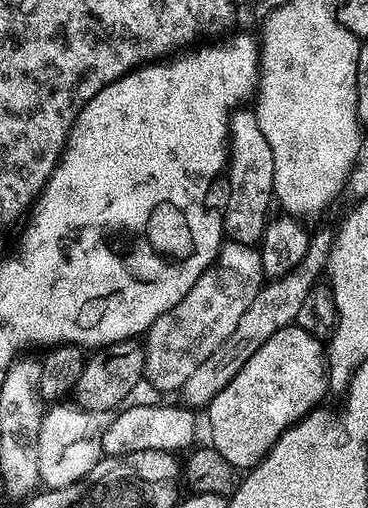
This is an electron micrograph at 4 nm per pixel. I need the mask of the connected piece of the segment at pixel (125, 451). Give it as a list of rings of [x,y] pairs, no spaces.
[[[164,403],[155,405],[130,404],[128,407],[122,408],[112,418],[114,421],[110,425],[106,424],[101,430],[102,454],[106,458],[112,459],[131,455],[135,451],[167,451],[176,454],[177,449],[186,448],[185,450],[188,450],[194,444],[192,441],[193,436],[197,433],[197,421],[189,414],[192,412],[188,408],[180,408],[175,405],[164,405]]]

